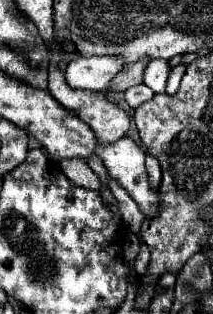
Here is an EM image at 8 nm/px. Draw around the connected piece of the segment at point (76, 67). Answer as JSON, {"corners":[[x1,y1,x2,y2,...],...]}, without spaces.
{"corners":[[77,57,69,61,65,79,73,89,109,89,111,81,117,73,123,71,121,57]]}

